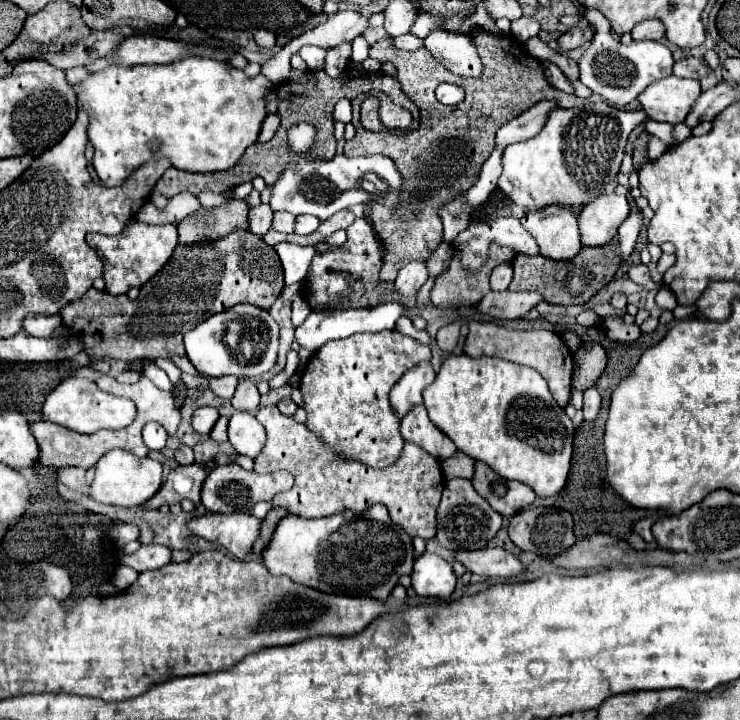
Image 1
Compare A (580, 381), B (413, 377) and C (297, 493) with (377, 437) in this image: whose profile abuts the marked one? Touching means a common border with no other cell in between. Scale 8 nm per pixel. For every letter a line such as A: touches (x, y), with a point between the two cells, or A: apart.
A: apart
B: touches (395, 383)
C: touches (349, 458)

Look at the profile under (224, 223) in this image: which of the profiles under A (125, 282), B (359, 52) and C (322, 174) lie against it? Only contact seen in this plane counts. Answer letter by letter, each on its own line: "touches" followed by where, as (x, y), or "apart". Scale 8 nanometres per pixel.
A: touches (177, 235)
B: apart
C: apart

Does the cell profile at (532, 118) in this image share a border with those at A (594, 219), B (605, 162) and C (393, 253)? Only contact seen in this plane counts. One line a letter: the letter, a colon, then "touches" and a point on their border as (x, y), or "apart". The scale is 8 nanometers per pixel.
A: apart
B: touches (537, 134)
C: touches (522, 113)

